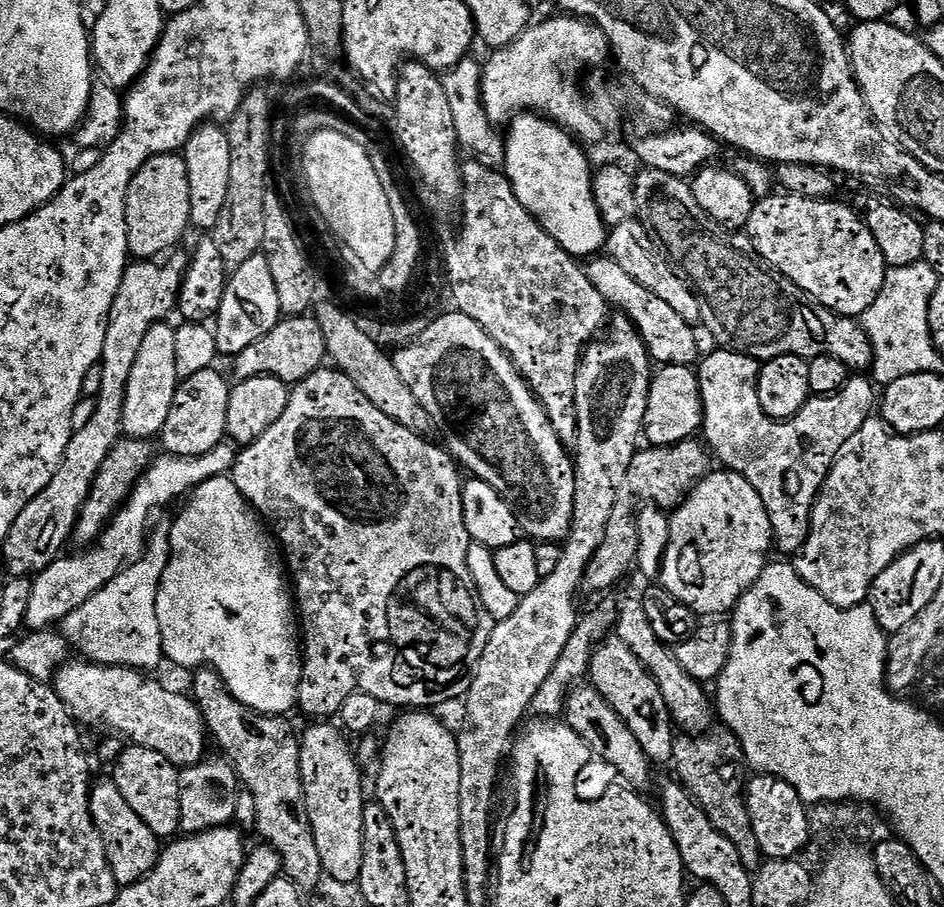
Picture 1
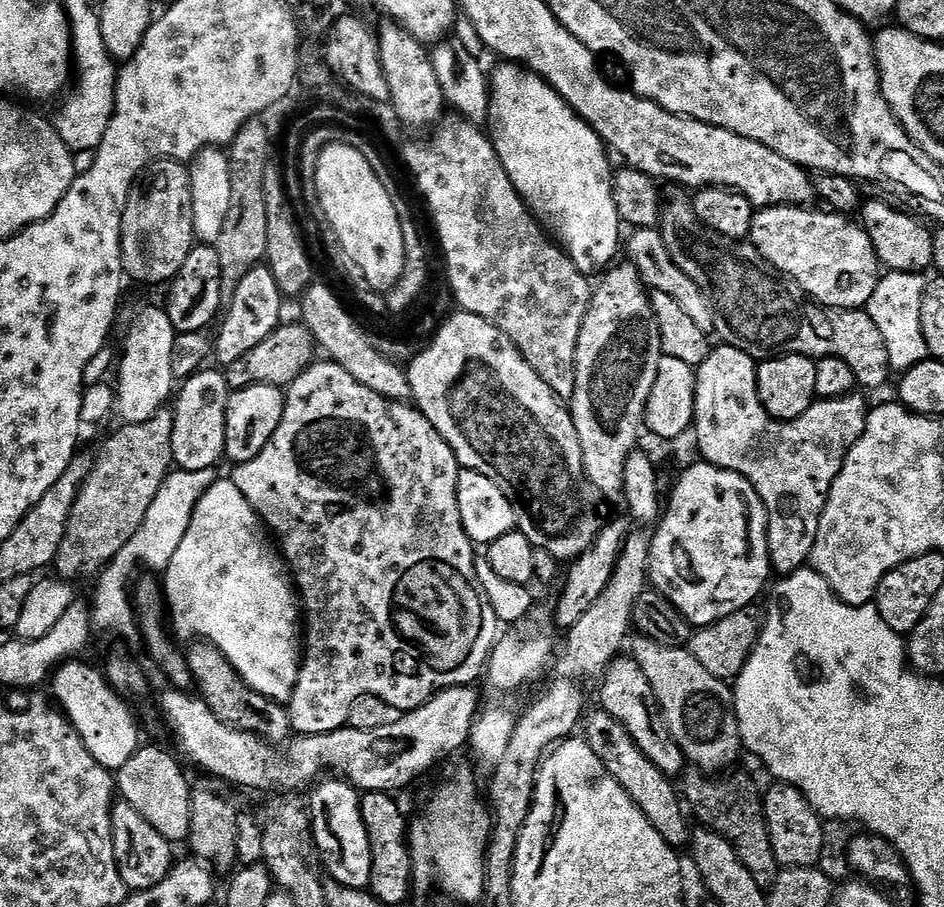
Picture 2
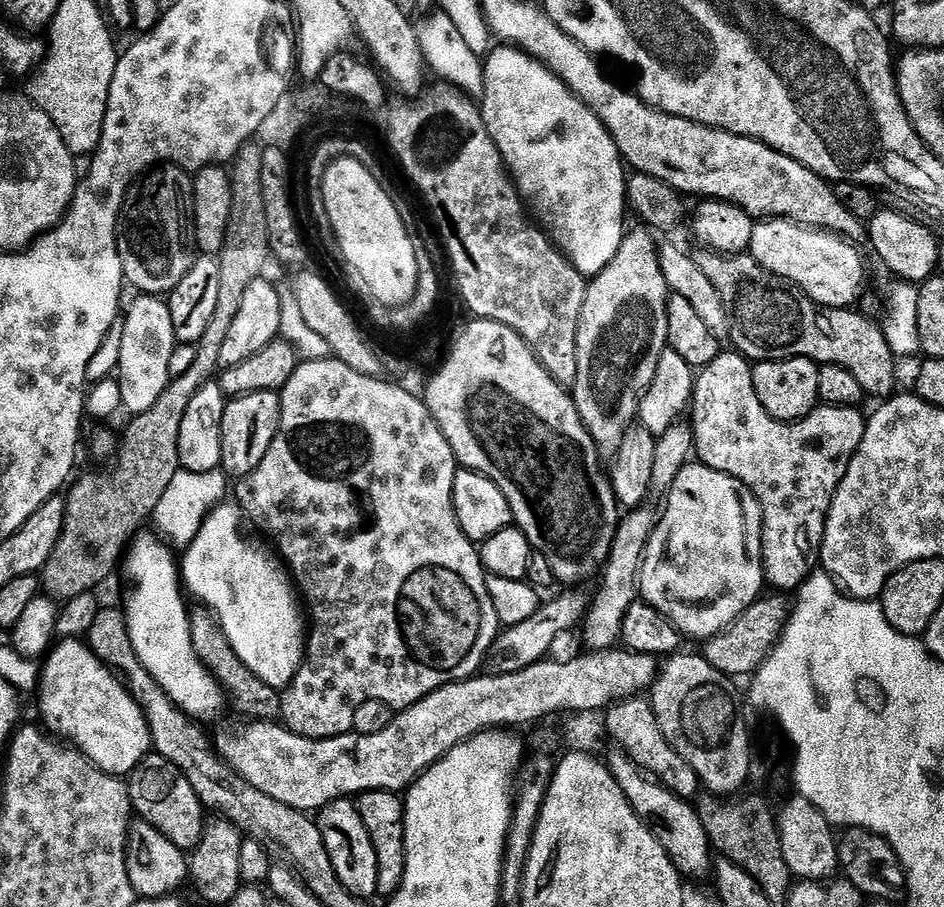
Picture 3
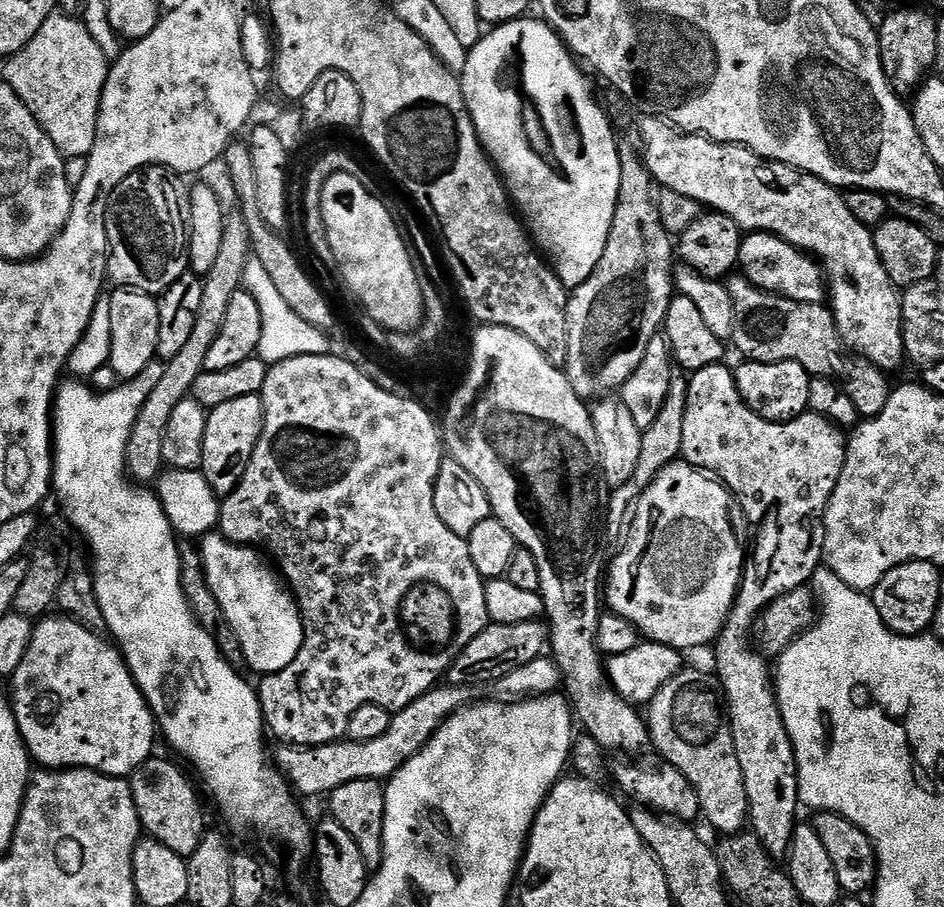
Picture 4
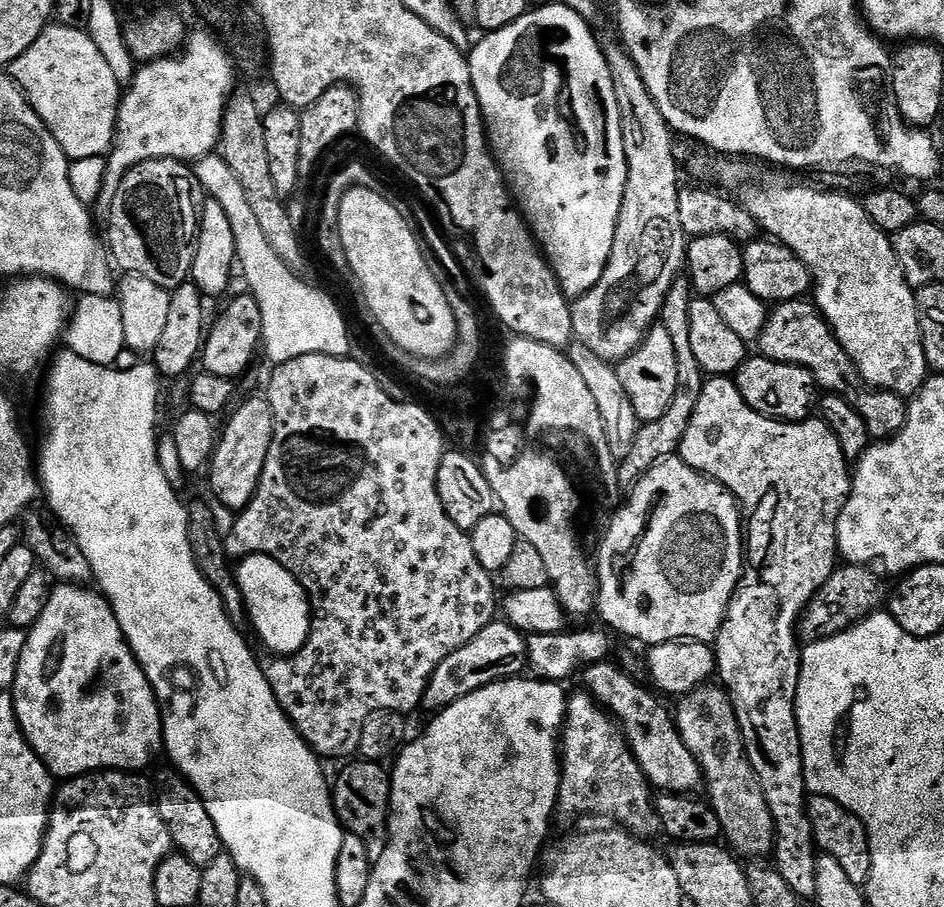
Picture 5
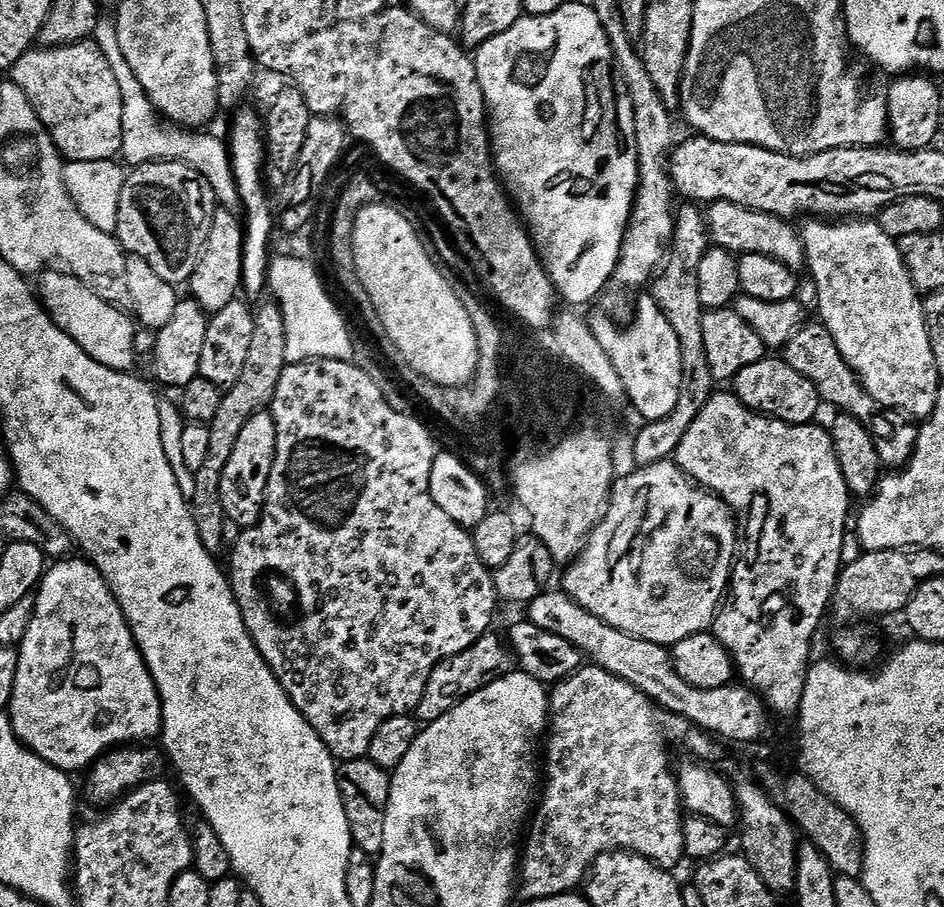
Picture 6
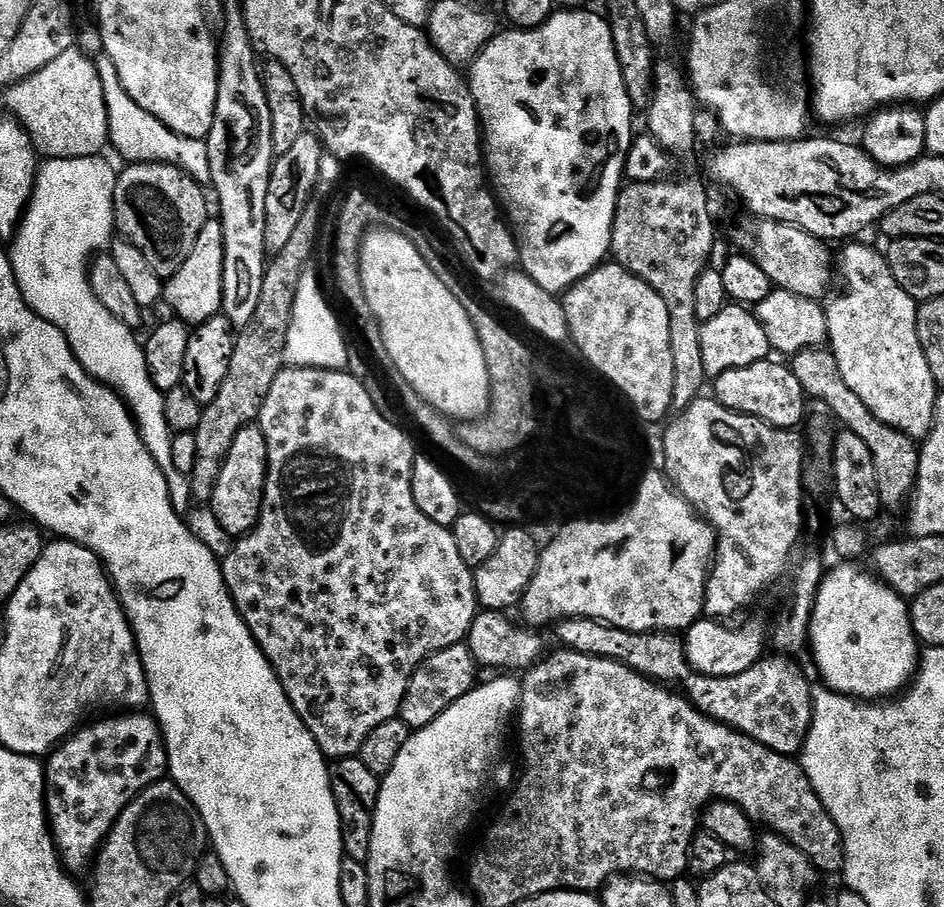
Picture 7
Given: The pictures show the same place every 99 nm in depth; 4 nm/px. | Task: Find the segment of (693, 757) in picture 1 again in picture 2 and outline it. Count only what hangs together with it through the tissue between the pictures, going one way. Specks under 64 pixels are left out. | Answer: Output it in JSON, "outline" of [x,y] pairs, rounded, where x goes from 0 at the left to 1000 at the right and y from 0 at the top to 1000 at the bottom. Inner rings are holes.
{"outline":[[[740,849],[726,850],[722,856],[722,861],[725,860],[722,878],[732,899],[734,901],[737,899],[742,903],[738,905],[745,912],[756,915],[765,924],[772,926],[786,955],[794,959],[799,972],[803,972],[805,979],[813,981],[824,968],[828,955],[820,942],[820,933],[816,933],[816,920],[809,905],[807,869],[804,869],[792,856],[774,856],[755,858]],[[771,858],[772,860],[767,860]]]}

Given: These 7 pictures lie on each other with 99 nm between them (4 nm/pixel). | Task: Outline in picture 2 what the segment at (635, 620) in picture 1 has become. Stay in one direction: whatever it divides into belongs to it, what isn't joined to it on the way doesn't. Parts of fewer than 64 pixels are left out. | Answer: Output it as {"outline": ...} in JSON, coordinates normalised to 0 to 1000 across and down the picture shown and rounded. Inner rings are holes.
{"outline":[[[677,699],[668,702],[667,714],[668,710],[667,722],[676,730],[680,743],[684,743],[684,748],[691,753],[695,776],[703,789],[714,818],[725,828],[726,839],[747,853],[770,852],[772,850],[770,847],[783,836],[784,829],[786,830],[776,760],[768,751],[756,748],[752,739],[745,736],[744,730],[739,730],[739,725],[735,725],[728,713],[711,714]]]}

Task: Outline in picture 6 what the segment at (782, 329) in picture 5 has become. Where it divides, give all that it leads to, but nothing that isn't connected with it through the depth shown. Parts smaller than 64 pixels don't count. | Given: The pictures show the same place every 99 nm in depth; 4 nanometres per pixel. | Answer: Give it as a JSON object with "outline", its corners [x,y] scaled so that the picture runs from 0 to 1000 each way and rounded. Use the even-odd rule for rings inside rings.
{"outline":[[[868,355],[853,356],[843,363],[841,369],[828,385],[828,395],[850,417],[857,419],[869,436],[874,447],[882,445],[887,455],[898,455],[905,460],[919,476],[925,485],[926,496],[933,513],[941,518],[952,518],[961,513],[962,506],[970,495],[971,469],[965,462],[959,461],[954,455],[938,452],[922,439],[922,434],[911,424],[903,406],[895,400],[886,378],[873,358]]]}

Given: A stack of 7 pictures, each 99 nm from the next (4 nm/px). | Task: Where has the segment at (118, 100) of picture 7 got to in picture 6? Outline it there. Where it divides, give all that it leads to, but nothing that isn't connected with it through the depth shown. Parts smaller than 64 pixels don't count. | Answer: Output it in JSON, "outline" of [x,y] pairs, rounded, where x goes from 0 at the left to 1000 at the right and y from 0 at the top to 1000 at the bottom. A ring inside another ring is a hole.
{"outline":[[[105,23],[100,36],[100,46],[109,60],[113,72],[121,82],[122,90],[125,93],[127,106],[127,166],[128,173],[136,180],[137,184],[144,184],[157,179],[189,178],[206,186],[209,191],[215,190],[221,206],[237,218],[238,226],[246,226],[250,221],[250,213],[246,202],[244,189],[244,175],[240,160],[233,153],[220,148],[203,148],[201,143],[178,143],[169,136],[167,126],[157,110],[153,96],[142,85],[138,71],[129,61],[128,52],[125,51],[122,28],[118,24]]]}

